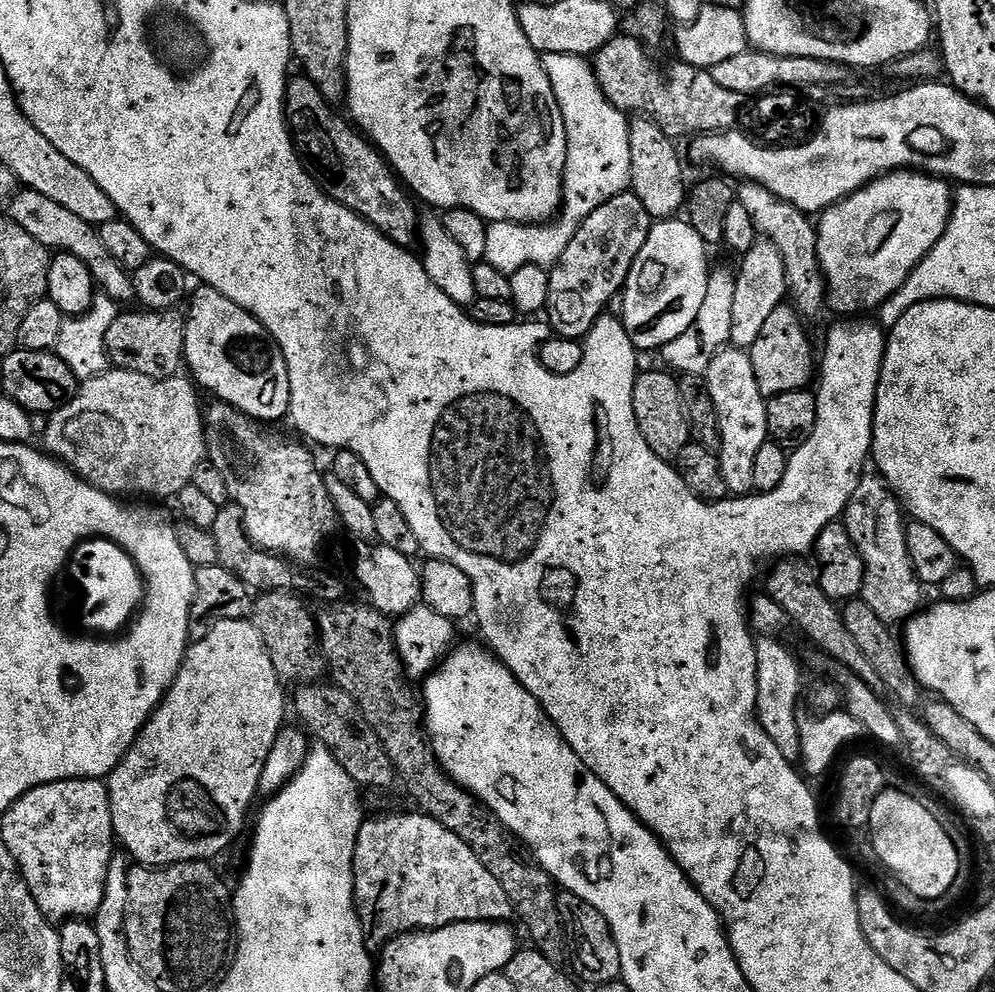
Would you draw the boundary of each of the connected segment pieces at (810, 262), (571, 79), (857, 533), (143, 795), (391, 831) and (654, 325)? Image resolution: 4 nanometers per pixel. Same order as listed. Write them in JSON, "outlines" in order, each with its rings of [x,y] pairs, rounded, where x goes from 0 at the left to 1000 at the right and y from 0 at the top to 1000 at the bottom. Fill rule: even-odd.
{"outlines":[[[[748,183],[740,190],[740,201],[743,206],[750,208],[754,220],[758,220],[761,235],[769,243],[780,249],[789,265],[789,278],[792,285],[794,305],[805,320],[820,319],[830,310],[830,287],[828,275],[822,264],[822,250],[820,244],[820,226],[815,222],[813,215],[804,214],[794,204],[782,200],[770,192],[770,188]]],[[[546,54],[549,79],[553,79],[553,87],[557,91],[557,99],[561,99],[561,107],[565,111],[565,123],[569,127],[569,171],[567,172],[567,201],[561,217],[554,224],[545,226],[519,226],[508,222],[495,222],[490,227],[488,236],[488,256],[486,262],[496,272],[505,272],[512,276],[524,272],[525,268],[541,268],[554,271],[561,260],[565,260],[565,252],[573,248],[573,240],[581,232],[581,228],[605,204],[613,204],[621,196],[632,193],[635,176],[633,175],[633,121],[623,113],[605,95],[605,87],[601,87],[601,79],[597,75],[594,64],[586,56],[577,54]]],[[[869,478],[867,482],[862,486],[862,494],[858,494],[858,498],[854,498],[854,506],[850,510],[848,515],[846,526],[850,530],[850,534],[854,538],[854,542],[858,546],[858,550],[862,554],[862,558],[866,563],[868,568],[868,586],[866,587],[866,595],[863,599],[863,604],[870,607],[870,611],[874,611],[874,615],[878,615],[878,619],[882,619],[882,623],[886,623],[893,631],[904,630],[906,627],[912,626],[914,623],[921,620],[926,616],[927,608],[925,609],[925,596],[927,596],[927,590],[925,584],[921,582],[921,576],[919,571],[915,567],[915,554],[911,554],[911,520],[907,515],[907,509],[899,496],[893,492],[892,487],[888,484],[887,480],[883,478]]],[[[252,624],[224,625],[212,633],[207,640],[194,644],[185,659],[177,682],[169,697],[165,699],[165,707],[153,718],[147,732],[134,748],[133,755],[125,761],[123,768],[107,783],[111,817],[113,818],[113,837],[126,860],[144,874],[169,874],[182,871],[184,868],[210,868],[215,863],[225,859],[241,843],[245,830],[249,827],[249,818],[253,815],[257,802],[261,798],[263,776],[267,772],[267,764],[271,764],[271,756],[275,756],[275,748],[281,743],[286,733],[285,727],[285,695],[281,681],[276,677],[269,654],[264,650],[263,641],[253,630]]],[[[421,817],[413,818],[367,826],[358,842],[354,893],[358,901],[358,920],[362,923],[371,957],[385,957],[390,949],[408,940],[447,935],[449,931],[463,931],[469,927],[514,928],[517,920],[513,905],[509,905],[509,897],[505,897],[501,885],[480,869],[480,861],[476,861],[460,841],[448,837],[444,829],[427,823]]],[[[676,220],[656,225],[653,240],[649,240],[649,248],[645,248],[641,260],[637,260],[637,268],[625,295],[625,322],[629,337],[633,337],[633,345],[641,353],[653,356],[665,353],[677,345],[677,341],[689,337],[689,333],[697,329],[697,321],[702,321],[702,313],[706,313],[706,303],[710,300],[710,284],[714,273],[712,254],[713,251],[691,227],[690,221]]]]}

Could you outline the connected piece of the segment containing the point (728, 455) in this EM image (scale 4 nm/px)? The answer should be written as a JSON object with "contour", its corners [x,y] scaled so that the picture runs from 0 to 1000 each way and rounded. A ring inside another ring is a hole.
{"contour":[[[729,349],[720,356],[710,376],[714,401],[722,417],[724,450],[722,459],[726,470],[726,482],[737,501],[751,500],[758,493],[758,461],[768,448],[773,447],[770,413],[772,403],[762,393],[762,381],[758,381],[756,360],[747,351]]]}

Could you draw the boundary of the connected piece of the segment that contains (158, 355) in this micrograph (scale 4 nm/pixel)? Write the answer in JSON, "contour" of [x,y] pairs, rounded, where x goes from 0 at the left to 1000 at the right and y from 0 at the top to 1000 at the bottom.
{"contour":[[[125,313],[118,318],[115,329],[107,337],[107,353],[113,371],[131,373],[135,377],[147,377],[147,381],[166,383],[178,378],[186,370],[185,325],[186,316],[181,313],[150,315]]]}

